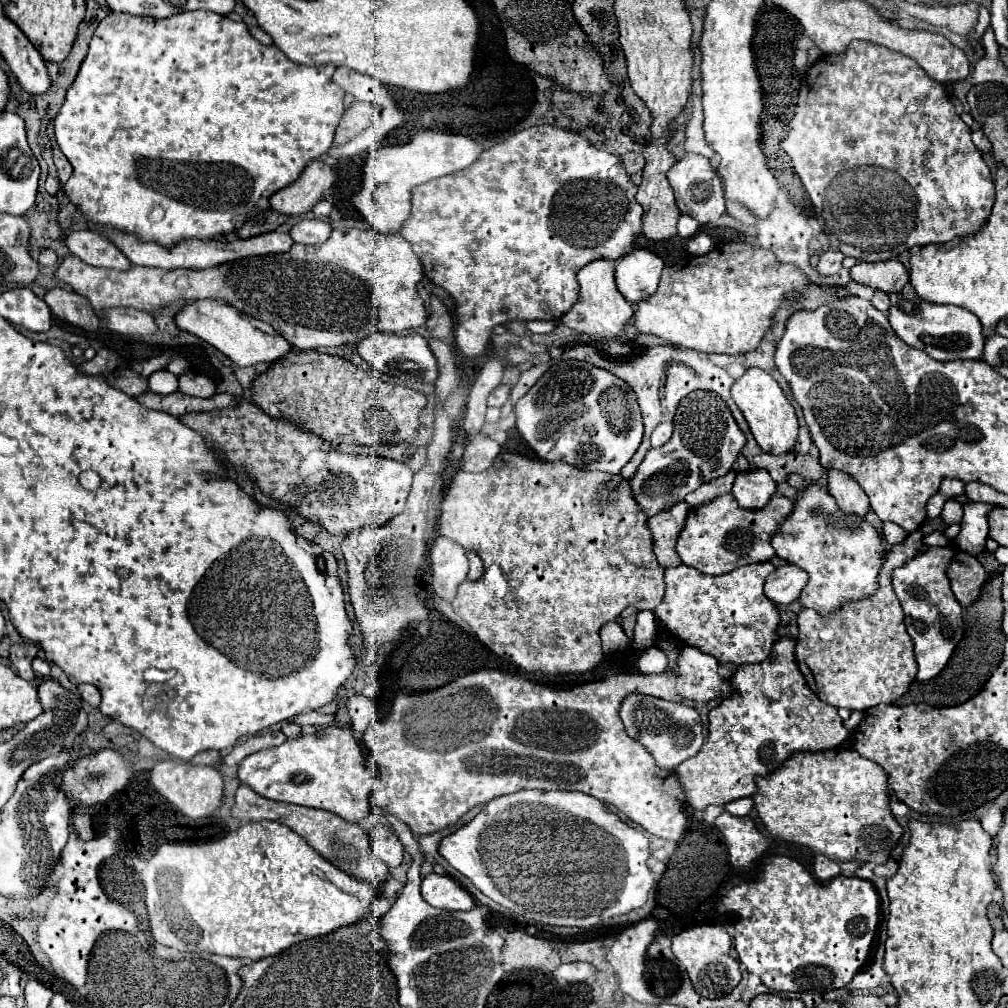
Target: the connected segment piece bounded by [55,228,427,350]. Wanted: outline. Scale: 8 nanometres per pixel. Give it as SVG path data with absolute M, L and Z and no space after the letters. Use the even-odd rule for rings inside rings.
M357 228L347 232L333 230L329 240L319 246L293 244L291 250L283 254L245 258L209 270L189 270L189 268L159 270L159 268L131 266L127 272L119 272L119 270L89 266L77 256L69 254L57 268L55 276L65 284L69 284L77 294L85 296L97 314L109 306L131 306L149 312L173 300L221 298L223 302L235 306L237 310L247 312L249 316L271 324L285 340L289 340L293 348L299 350L357 344L375 330L387 334L401 334L405 330L415 330L419 326L425 326L427 322L425 304L415 290L415 282L419 282L423 276L423 264L415 256L411 244L401 234L387 236L373 230L357 230Z

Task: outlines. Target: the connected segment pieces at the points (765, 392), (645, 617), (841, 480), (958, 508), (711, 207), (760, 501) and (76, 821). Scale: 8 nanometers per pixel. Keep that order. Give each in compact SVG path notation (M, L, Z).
M747 368L745 374L733 382L731 396L739 406L739 410L743 412L761 450L769 454L781 454L781 452L793 450L797 440L797 430L799 430L795 408L783 394L781 386L767 372L763 372L761 368Z
M643 610L637 616L637 624L635 624L635 636L633 636L633 646L635 648L649 648L653 646L657 636L657 620L653 616L653 612Z
M829 468L827 488L843 512L859 514L859 516L865 516L869 512L869 498L865 496L863 488L851 476L845 476L845 472L837 472Z
M949 500L941 512L941 518L947 522L947 524L959 524L961 518L963 518L963 506L957 502L957 500Z
M685 154L679 162L671 166L667 172L667 180L675 192L677 208L681 214L689 214L701 226L709 226L717 222L725 212L725 198L723 198L723 184L719 174L709 166L709 160L699 154Z
M763 468L759 470L745 470L737 472L735 484L733 484L733 496L737 498L741 508L763 508L771 496L775 494L775 482L769 474L765 474Z
M75 814L73 816L73 826L75 826L75 832L81 840L91 840L93 838L93 828L91 828L89 814Z

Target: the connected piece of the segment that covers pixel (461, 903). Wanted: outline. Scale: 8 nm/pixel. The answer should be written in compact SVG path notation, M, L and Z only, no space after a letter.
M429 874L421 882L421 896L443 910L471 910L475 906L473 896L461 888L451 876Z

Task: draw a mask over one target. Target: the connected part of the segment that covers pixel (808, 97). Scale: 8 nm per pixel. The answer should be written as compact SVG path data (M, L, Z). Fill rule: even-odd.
M855 40L849 44L849 48L843 54L823 56L823 60L819 60L811 66L811 70L807 72L805 84L799 90L795 116L789 122L789 132L783 140L783 144L789 144L789 148L791 148L789 156L793 162L793 172L801 178L803 186L807 188L807 194L817 210L817 220L823 224L825 234L829 238L829 246L837 248L845 256L857 258L859 262L885 262L885 260L897 258L903 250L911 250L915 246L945 244L955 238L973 236L985 226L985 222L991 216L991 208L995 204L995 184L991 178L991 170L985 164L979 150L975 148L975 144L971 142L971 128L959 118L943 84L929 78L927 72L923 68L919 68L917 62L909 60L907 56L903 56L895 50L877 46L873 42Z

